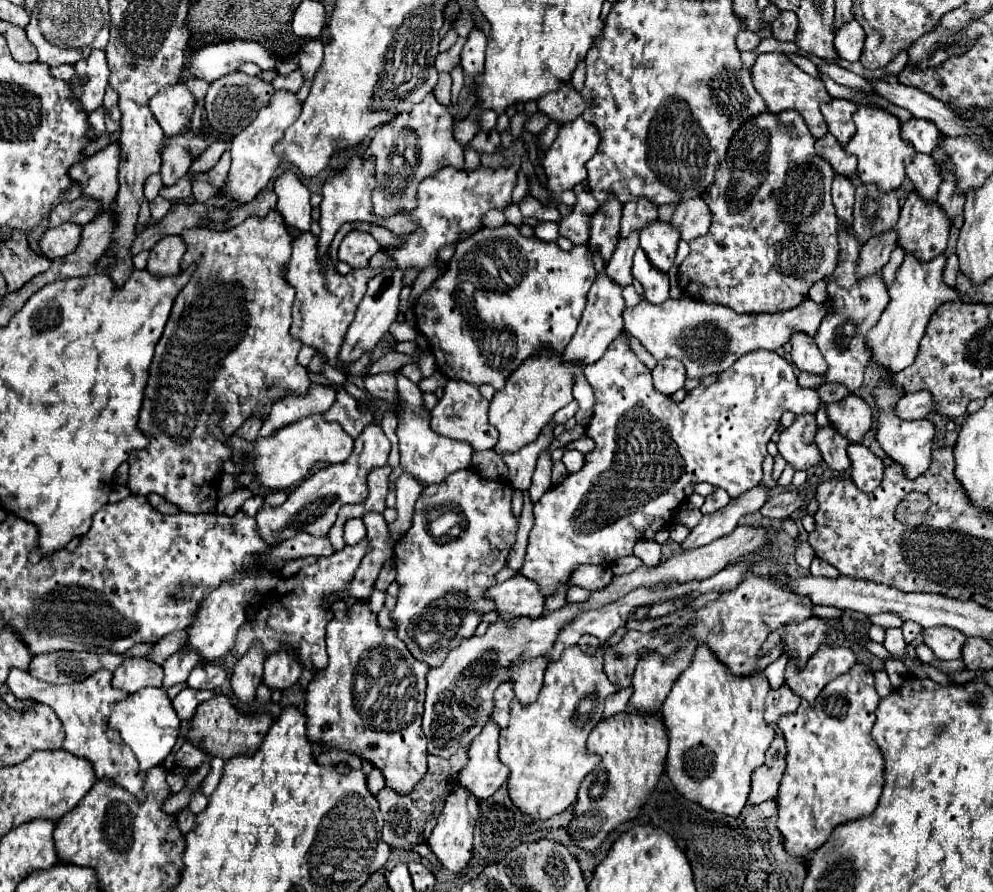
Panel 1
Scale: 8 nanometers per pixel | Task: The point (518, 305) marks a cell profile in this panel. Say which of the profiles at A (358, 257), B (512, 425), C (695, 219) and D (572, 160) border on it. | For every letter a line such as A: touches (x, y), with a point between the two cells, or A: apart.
A: apart
B: touches (525, 361)
C: apart
D: apart

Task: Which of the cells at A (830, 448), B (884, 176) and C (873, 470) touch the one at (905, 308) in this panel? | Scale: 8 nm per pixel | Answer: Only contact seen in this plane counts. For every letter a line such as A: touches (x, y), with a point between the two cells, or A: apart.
A: apart
B: apart
C: apart

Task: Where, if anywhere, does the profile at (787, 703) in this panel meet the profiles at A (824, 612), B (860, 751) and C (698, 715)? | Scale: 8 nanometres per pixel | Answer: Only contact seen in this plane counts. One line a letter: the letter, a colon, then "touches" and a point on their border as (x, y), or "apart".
A: apart
B: touches (790, 712)
C: touches (764, 710)

